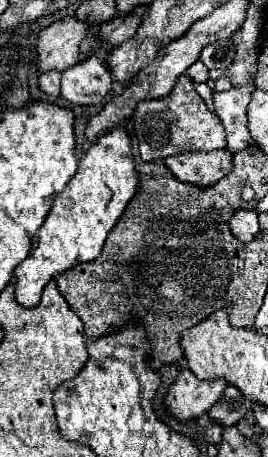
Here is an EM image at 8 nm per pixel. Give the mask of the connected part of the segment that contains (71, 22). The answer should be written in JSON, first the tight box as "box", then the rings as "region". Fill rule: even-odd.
{"box":[37,18,97,72],"region":[[[63,18],[43,28],[37,38],[37,70],[63,72],[79,62],[79,44],[85,36],[97,34],[97,26],[87,26],[77,18]]]}

